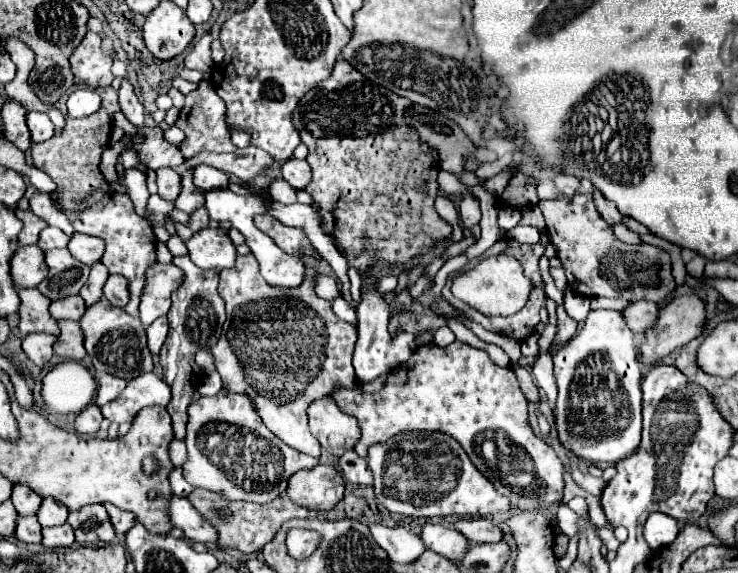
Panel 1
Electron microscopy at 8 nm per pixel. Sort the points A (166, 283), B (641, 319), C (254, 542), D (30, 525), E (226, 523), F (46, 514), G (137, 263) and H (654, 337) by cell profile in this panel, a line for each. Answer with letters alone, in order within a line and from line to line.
A
B
C E
D
F
G
H

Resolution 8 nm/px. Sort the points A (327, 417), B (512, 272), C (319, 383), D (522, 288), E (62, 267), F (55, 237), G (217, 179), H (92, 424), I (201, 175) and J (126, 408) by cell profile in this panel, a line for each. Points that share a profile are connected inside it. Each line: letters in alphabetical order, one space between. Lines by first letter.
A
B D
C
E
F
G I
H
J

